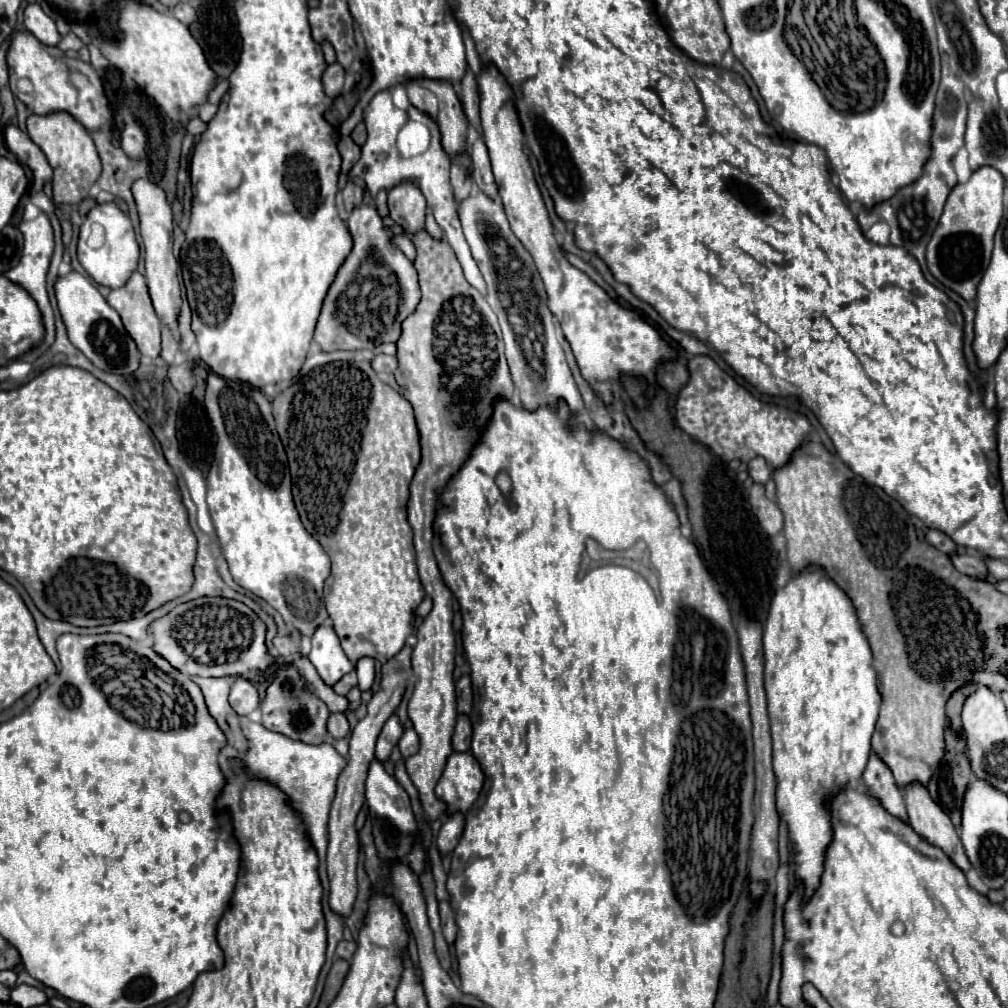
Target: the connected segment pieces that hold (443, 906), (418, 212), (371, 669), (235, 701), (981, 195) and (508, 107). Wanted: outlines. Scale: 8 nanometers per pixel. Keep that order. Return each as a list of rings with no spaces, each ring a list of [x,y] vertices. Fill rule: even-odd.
[[[447,901],[439,903],[439,915],[441,915],[441,927],[443,927],[443,935],[447,939],[447,943],[455,941],[455,933],[457,933],[457,925],[455,925],[455,915],[449,907]]]
[[[403,181],[401,185],[395,185],[389,189],[389,215],[395,223],[399,223],[409,233],[417,233],[425,227],[425,197],[417,183]]]
[[[361,657],[361,661],[357,661],[357,677],[359,677],[359,689],[361,691],[371,689],[373,681],[375,681],[375,661],[373,661],[373,657]]]
[[[237,679],[229,695],[229,705],[237,715],[249,715],[255,711],[259,707],[259,693],[255,685],[247,679]]]
[[[985,165],[971,173],[967,183],[957,183],[945,203],[939,225],[927,245],[927,267],[949,289],[955,289],[965,301],[975,299],[977,285],[991,261],[993,235],[1003,215],[1003,177],[997,169]]]
[[[487,65],[481,67],[477,75],[477,87],[481,97],[479,107],[483,139],[489,149],[499,195],[507,207],[511,231],[535,259],[537,271],[547,289],[549,309],[557,315],[583,377],[605,403],[613,401],[611,379],[619,379],[621,375],[643,375],[647,377],[649,385],[653,385],[657,363],[673,357],[675,351],[635,311],[615,303],[597,283],[593,283],[583,271],[565,259],[553,235],[553,225],[537,187],[529,157],[523,151],[523,129],[517,117],[515,93],[511,85],[495,65]]]

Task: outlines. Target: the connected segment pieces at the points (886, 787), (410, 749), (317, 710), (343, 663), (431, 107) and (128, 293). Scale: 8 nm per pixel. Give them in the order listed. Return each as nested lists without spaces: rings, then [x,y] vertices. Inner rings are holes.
[[[871,751],[867,767],[863,771],[863,785],[867,791],[875,797],[881,799],[881,805],[901,821],[907,821],[907,811],[905,811],[905,801],[903,801],[903,791],[895,783],[891,769],[877,757],[877,753]]]
[[[407,729],[399,741],[399,749],[401,749],[401,755],[403,757],[409,757],[413,753],[417,753],[419,749],[419,737],[415,733],[415,729]]]
[[[287,659],[287,665],[277,671],[277,677],[267,687],[267,695],[261,701],[261,711],[263,711],[263,725],[289,739],[305,741],[309,745],[321,745],[329,737],[327,705],[321,699],[317,699],[309,689],[305,689],[305,681],[301,679],[299,669],[289,659]]]
[[[319,625],[311,635],[309,661],[327,685],[335,685],[345,673],[353,671],[355,665],[345,657],[339,637],[331,625]]]
[[[409,79],[409,81],[405,81],[405,91],[409,95],[409,101],[417,109],[429,113],[437,121],[437,125],[441,129],[441,135],[443,135],[445,151],[451,157],[455,157],[457,153],[465,153],[465,149],[467,149],[467,143],[465,143],[467,121],[465,121],[465,113],[461,109],[461,103],[457,99],[457,93],[453,91],[453,85],[449,81],[439,81],[439,79]]]
[[[135,271],[121,289],[113,289],[109,293],[107,303],[119,313],[141,355],[155,359],[161,353],[161,323],[153,311],[145,277]]]

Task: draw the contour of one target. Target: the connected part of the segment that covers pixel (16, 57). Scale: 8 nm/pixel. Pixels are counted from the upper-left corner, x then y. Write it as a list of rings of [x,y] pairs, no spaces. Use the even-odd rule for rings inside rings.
[[[13,31],[11,33],[11,45],[7,51],[7,67],[9,67],[9,85],[17,99],[21,99],[31,113],[47,115],[55,111],[67,111],[71,113],[79,123],[85,125],[89,131],[103,129],[113,121],[113,113],[109,109],[103,83],[99,75],[95,75],[95,69],[81,61],[67,57],[59,47],[49,47],[37,41],[29,31]],[[19,79],[29,79],[33,83],[31,93],[19,93],[15,83]]]

